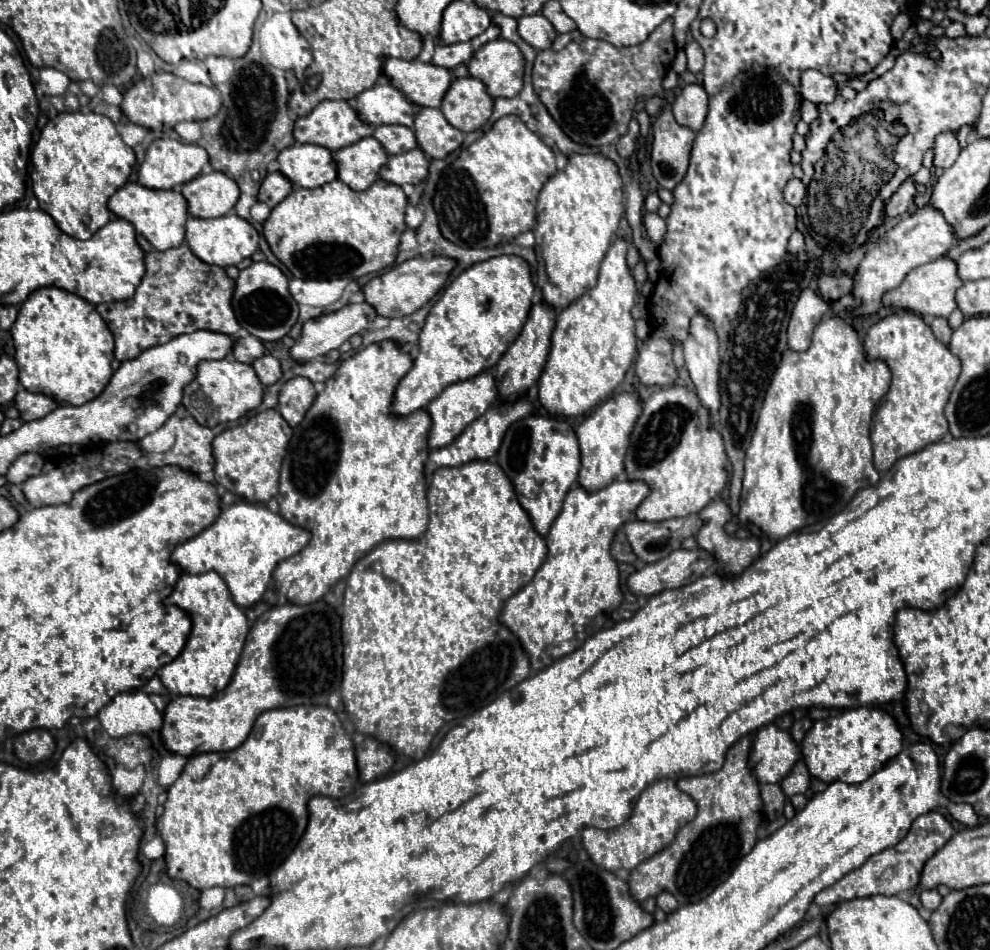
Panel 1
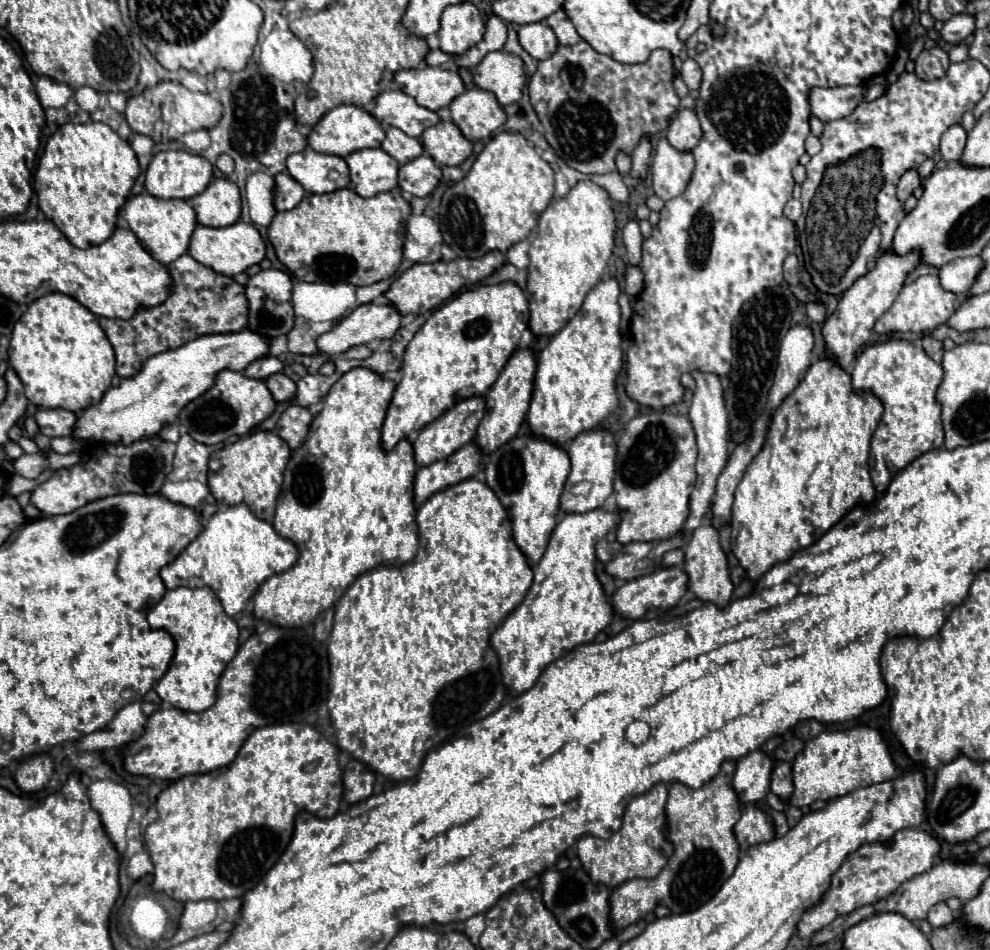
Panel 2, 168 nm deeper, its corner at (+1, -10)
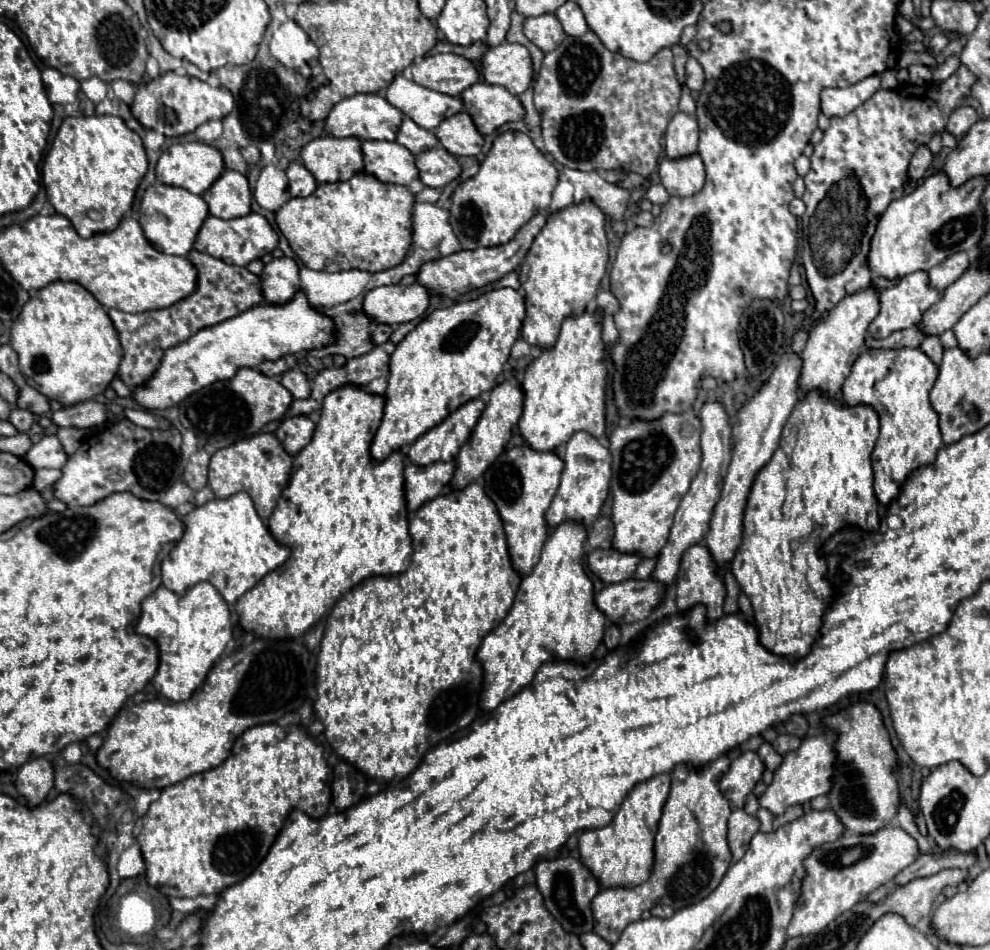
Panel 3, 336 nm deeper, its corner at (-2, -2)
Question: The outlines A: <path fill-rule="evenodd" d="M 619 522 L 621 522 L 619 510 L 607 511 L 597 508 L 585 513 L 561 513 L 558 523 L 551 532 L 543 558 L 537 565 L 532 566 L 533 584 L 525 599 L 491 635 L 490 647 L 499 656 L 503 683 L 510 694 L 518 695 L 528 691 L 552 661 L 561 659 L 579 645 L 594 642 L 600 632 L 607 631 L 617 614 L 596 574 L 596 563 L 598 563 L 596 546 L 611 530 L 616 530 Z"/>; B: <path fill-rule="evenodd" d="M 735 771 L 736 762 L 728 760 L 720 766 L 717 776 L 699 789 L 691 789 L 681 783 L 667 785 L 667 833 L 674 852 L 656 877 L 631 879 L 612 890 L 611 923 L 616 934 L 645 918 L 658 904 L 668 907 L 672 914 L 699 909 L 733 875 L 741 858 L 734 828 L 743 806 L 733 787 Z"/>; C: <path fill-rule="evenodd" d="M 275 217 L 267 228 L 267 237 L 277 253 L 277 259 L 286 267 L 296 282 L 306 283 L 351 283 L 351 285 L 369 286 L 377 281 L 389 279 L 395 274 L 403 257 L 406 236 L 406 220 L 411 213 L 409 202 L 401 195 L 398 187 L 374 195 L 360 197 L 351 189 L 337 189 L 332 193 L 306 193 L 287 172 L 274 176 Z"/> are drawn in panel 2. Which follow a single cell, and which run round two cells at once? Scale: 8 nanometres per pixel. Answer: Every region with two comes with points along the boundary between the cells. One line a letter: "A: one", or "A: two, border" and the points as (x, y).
A: one
B: one
C: two, border (306, 194), (292, 208), (277, 212)

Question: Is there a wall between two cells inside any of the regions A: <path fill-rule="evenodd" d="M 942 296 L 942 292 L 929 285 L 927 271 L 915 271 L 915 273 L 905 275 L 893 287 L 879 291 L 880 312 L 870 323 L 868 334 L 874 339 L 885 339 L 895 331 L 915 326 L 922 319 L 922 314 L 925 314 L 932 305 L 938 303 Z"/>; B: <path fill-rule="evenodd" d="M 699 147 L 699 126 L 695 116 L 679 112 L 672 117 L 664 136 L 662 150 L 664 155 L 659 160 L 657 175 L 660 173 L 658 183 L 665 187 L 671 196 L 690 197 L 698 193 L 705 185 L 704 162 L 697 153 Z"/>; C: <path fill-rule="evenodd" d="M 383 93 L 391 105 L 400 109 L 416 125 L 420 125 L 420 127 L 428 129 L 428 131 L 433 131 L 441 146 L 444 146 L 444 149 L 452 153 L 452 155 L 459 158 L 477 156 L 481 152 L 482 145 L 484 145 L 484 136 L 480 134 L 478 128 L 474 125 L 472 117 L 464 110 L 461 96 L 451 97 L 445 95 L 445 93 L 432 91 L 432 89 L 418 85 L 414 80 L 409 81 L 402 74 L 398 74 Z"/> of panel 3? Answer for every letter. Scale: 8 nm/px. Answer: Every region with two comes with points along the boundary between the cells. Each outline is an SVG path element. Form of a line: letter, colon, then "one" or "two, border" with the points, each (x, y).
A: one
B: two, border (696, 153), (673, 159), (663, 155)
C: two, border (463, 110), (448, 116), (433, 131)

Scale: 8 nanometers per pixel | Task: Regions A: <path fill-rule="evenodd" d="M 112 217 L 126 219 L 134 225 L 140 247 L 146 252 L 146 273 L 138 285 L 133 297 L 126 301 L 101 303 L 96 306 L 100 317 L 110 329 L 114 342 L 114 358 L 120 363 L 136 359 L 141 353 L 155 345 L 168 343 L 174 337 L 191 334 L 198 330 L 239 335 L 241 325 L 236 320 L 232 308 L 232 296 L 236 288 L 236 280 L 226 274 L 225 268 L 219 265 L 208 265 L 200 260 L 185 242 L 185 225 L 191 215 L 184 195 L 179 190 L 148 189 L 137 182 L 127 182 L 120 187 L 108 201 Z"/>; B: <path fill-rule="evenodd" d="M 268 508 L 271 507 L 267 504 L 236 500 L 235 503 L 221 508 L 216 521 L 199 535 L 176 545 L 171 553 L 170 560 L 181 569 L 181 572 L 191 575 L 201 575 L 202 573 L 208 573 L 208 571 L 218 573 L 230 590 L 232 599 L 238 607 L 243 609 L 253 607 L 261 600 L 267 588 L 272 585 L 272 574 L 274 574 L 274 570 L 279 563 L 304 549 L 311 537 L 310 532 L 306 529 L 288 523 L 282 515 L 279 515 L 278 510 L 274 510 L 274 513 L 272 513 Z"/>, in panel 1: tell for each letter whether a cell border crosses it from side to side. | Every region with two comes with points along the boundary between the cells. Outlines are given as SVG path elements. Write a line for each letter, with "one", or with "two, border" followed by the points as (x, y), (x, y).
A: two, border (184, 241), (178, 246), (165, 250), (151, 250), (147, 254)
B: one

